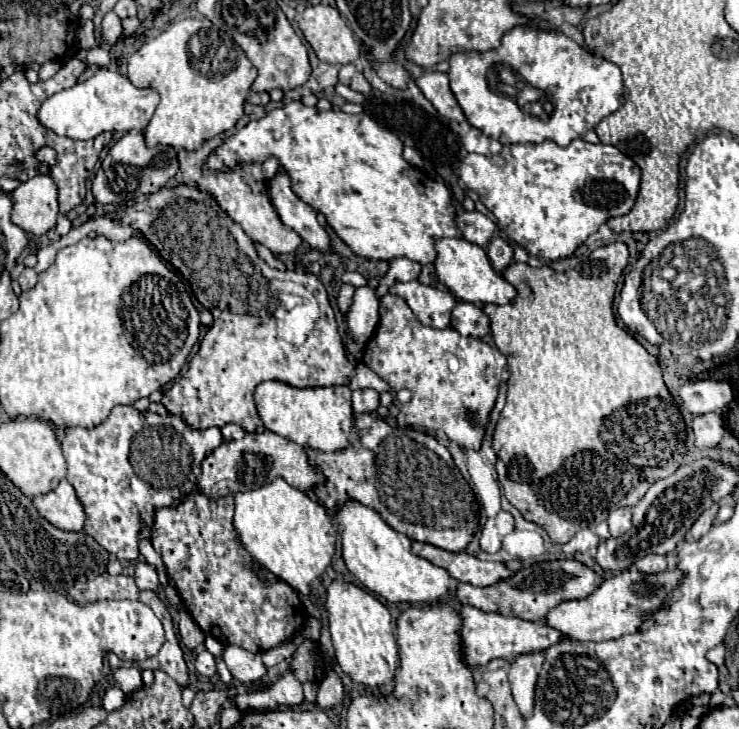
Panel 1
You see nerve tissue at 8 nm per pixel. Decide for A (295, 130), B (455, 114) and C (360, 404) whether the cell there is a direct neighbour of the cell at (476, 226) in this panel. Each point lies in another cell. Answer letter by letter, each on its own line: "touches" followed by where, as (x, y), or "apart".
A: touches (458, 226)
B: apart
C: apart

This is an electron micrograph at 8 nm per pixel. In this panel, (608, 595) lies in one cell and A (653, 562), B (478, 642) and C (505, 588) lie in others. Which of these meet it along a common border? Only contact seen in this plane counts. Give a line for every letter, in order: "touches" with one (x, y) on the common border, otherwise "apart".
A: touches (648, 573)
B: touches (557, 629)
C: touches (571, 599)

